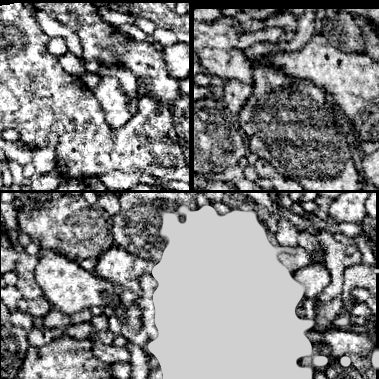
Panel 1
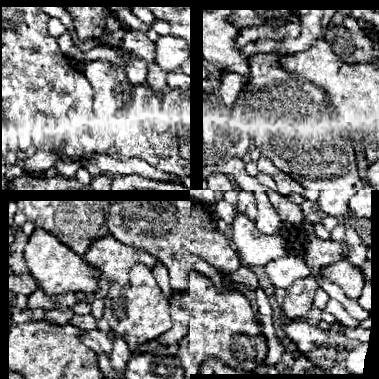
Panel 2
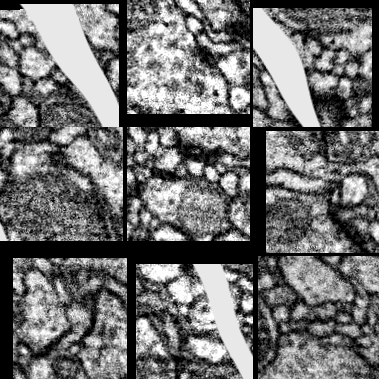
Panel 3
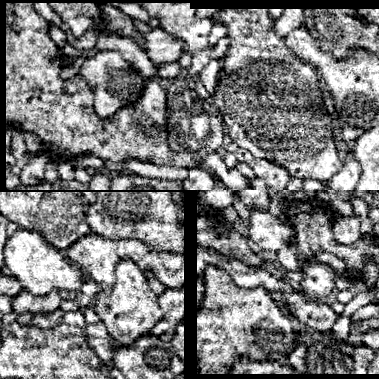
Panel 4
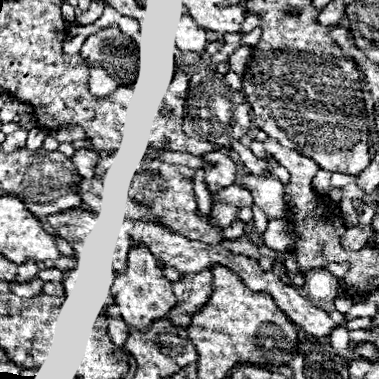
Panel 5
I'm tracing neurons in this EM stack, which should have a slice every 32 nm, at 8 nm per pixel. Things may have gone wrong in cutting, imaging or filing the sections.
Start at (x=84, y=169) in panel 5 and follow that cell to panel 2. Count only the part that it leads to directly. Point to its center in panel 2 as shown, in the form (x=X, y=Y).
(x=101, y=185)

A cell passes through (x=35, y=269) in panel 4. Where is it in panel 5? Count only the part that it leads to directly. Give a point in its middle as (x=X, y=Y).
(x=17, y=235)

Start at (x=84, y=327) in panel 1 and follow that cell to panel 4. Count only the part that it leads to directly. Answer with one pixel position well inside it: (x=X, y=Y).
(x=45, y=322)

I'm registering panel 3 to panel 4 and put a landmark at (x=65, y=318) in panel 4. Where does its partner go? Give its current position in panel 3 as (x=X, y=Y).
(x=340, y=329)

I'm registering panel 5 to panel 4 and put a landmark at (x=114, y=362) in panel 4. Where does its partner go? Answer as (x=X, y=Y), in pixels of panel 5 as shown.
(x=126, y=343)

